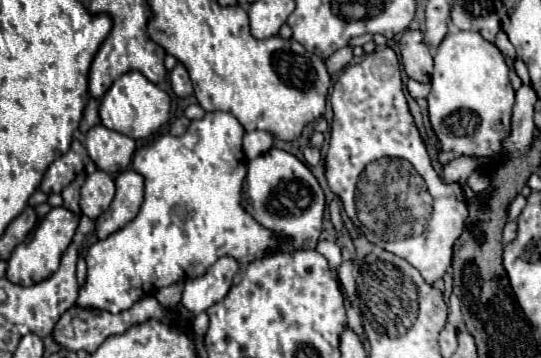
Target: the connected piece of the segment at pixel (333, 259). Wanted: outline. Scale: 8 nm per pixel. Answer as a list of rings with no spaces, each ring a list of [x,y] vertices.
[[[321,240],[319,244],[317,244],[317,252],[321,252],[327,260],[329,260],[329,264],[331,264],[331,268],[333,270],[337,270],[339,266],[341,266],[341,250],[339,250],[339,246],[335,244],[335,242],[327,242],[327,240]]]

